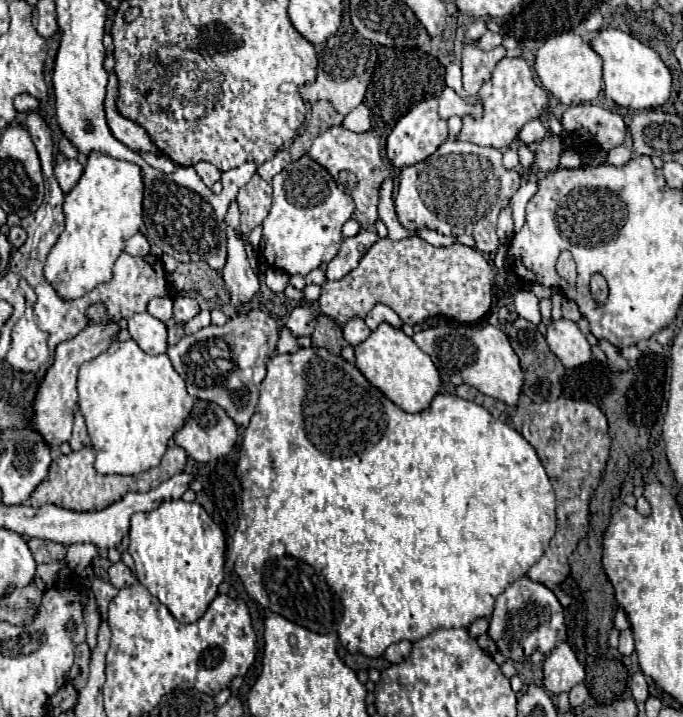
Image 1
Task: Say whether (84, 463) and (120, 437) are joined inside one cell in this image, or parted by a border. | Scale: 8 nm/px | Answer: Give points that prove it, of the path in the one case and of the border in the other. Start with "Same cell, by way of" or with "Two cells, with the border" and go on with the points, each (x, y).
Two cells, with the border (91, 445), (95, 450), (96, 470), (103, 475), (138, 475), (142, 472), (147, 472), (149, 469), (160, 465), (161, 459), (169, 448)

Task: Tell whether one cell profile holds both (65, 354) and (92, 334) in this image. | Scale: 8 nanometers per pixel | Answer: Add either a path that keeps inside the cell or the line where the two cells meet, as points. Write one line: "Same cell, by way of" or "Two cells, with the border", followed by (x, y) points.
Same cell, by way of (63, 352)

